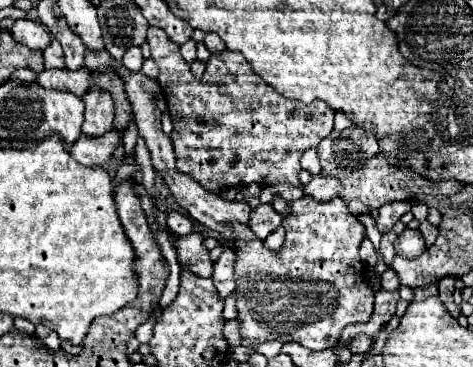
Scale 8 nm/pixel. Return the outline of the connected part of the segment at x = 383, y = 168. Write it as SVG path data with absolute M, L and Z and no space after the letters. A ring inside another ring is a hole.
M351 128L343 132L333 130L325 140L319 142L317 148L319 148L319 160L321 160L323 172L337 176L341 180L343 190L339 192L339 198L347 204L353 216L369 214L371 210L377 210L387 202L411 200L417 194L431 192L433 184L427 186L425 180L411 168L391 166L383 156L383 150L377 138L363 128Z

